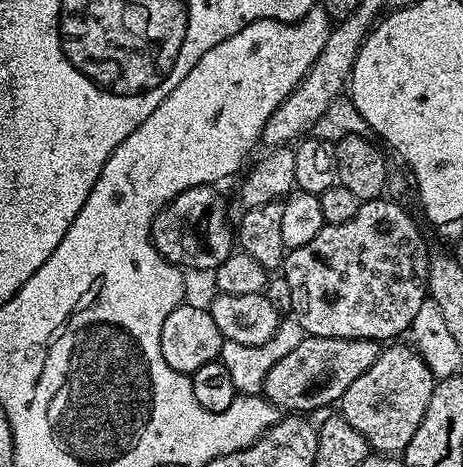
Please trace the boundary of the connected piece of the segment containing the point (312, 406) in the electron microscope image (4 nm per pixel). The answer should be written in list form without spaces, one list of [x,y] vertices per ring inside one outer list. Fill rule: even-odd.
[[[307,336],[289,352],[280,358],[272,370],[268,370],[268,378],[264,378],[261,395],[271,400],[278,409],[286,414],[311,414],[326,408],[329,404],[337,405],[341,401],[344,390],[376,362],[380,351],[376,340],[345,340],[335,336]]]

